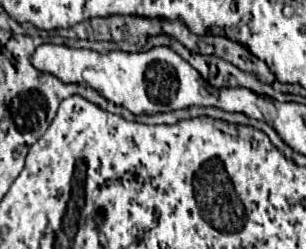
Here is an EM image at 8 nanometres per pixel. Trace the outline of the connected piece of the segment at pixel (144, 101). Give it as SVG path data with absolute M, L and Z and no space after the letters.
M41 44L31 64L47 72L55 78L59 78L65 84L87 84L95 88L103 98L109 102L127 108L135 116L139 114L159 114L159 112L171 112L179 108L189 106L215 106L225 112L243 112L249 118L265 120L263 112L257 106L257 94L247 88L221 88L221 90L205 90L203 92L203 80L199 78L197 70L191 68L179 54L165 46L151 48L149 52L109 52L105 56L99 56L93 50L83 48L69 48L69 46L57 46L57 44Z

